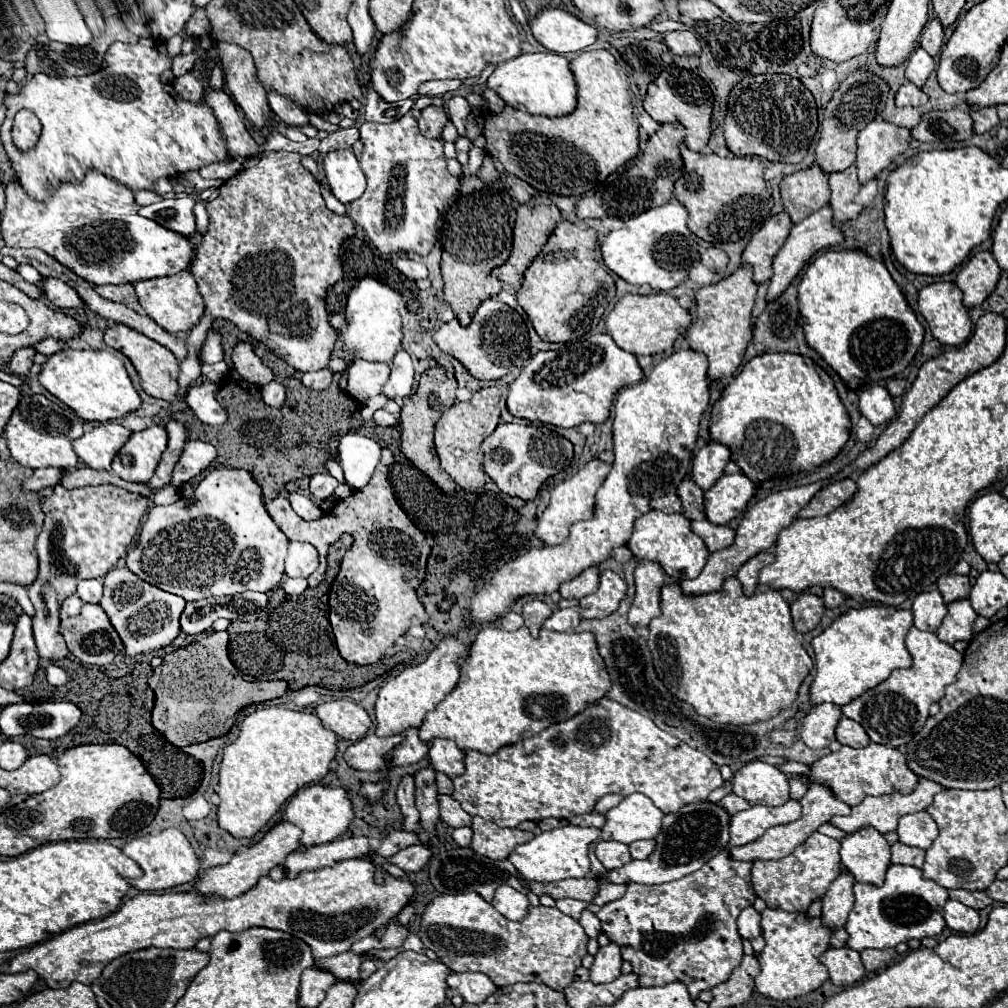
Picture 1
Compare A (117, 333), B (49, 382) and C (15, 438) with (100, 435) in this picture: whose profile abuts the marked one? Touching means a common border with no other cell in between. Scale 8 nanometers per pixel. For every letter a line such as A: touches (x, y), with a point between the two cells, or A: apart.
A: apart
B: touches (109, 420)
C: touches (75, 453)

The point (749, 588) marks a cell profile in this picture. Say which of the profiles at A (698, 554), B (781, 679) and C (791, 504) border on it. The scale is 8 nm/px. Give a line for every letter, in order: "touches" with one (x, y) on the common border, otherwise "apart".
A: apart
B: touches (742, 588)
C: touches (751, 558)

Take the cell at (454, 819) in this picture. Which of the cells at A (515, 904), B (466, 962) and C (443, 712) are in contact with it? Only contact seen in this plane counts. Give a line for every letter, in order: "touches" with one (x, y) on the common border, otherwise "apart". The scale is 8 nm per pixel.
A: apart
B: apart
C: apart

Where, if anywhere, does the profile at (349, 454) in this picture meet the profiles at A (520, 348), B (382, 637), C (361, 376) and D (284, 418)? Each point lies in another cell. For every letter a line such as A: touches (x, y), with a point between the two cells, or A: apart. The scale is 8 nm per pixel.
A: apart
B: touches (372, 472)
C: apart
D: touches (350, 432)

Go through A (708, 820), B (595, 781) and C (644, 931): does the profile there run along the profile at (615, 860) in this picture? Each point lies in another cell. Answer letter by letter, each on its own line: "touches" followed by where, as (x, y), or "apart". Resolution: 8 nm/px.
A: touches (619, 866)
B: apart
C: apart

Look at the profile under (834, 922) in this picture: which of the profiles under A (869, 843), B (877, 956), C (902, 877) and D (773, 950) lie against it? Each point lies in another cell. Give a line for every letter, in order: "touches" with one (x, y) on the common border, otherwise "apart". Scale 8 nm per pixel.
A: touches (850, 873)
B: apart
C: touches (852, 904)
D: touches (823, 925)

